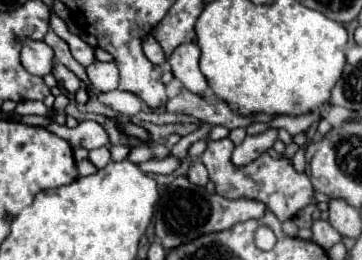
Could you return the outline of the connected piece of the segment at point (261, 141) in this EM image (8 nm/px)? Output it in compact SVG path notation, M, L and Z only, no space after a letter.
M268 128L262 134L254 134L254 136L246 136L244 142L240 146L236 146L234 154L232 154L232 162L236 166L244 166L252 160L256 160L260 154L264 154L266 150L270 150L274 146L274 142L278 140L278 130L276 128Z

